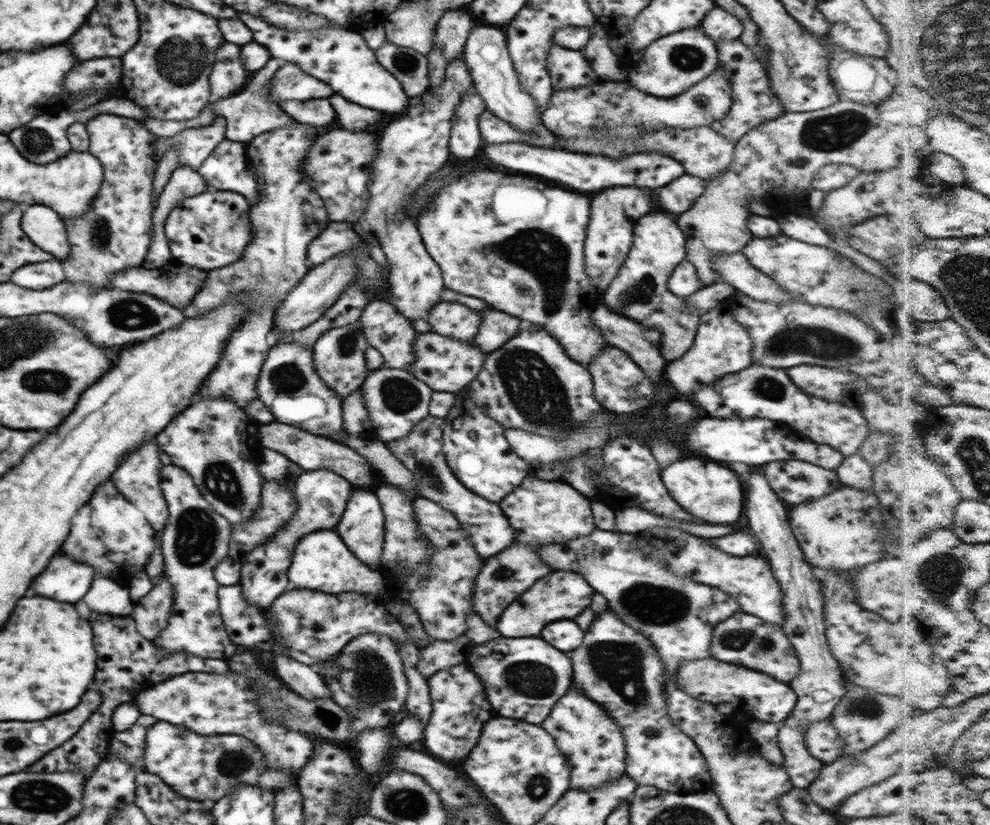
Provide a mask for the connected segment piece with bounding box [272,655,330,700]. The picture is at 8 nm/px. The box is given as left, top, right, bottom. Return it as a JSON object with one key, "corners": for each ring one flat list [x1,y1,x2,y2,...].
{"corners":[[274,655,272,664,276,668,277,678,284,681,290,690,300,696,308,700,330,696,326,681,313,666,302,664,284,655]]}

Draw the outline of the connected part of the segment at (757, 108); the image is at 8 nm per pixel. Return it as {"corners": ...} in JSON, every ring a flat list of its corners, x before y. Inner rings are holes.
{"corners":[[739,39,716,43,718,65,731,82,732,106,724,118,714,121,712,127,728,140,737,142,749,130,763,122,778,118,785,113,780,99,772,92,766,68,756,59,756,55]]}

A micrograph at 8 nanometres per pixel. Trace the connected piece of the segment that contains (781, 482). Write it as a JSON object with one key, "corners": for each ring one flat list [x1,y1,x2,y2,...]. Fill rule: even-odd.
{"corners":[[800,460,770,462,764,466,764,476,768,478,772,490,790,504,810,502,842,488,832,470,824,470]]}

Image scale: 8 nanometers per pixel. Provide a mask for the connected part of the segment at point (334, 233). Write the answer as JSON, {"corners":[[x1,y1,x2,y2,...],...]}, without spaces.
{"corners":[[329,221,327,225,328,228,322,230,308,245,307,258,310,258,314,265,322,264,335,254,357,250,361,243,352,223]]}

